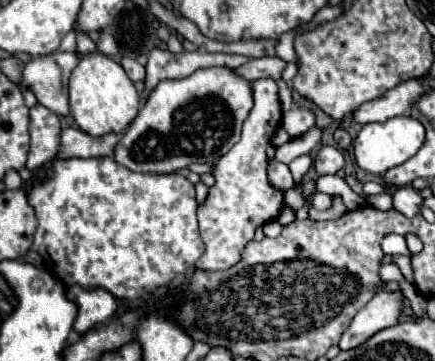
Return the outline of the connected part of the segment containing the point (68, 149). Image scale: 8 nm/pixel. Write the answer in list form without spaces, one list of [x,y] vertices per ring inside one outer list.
[[[66,129],[62,131],[62,143],[56,159],[88,159],[88,157],[104,157],[112,155],[114,145],[122,135],[104,135],[104,137],[90,137],[80,129]]]

